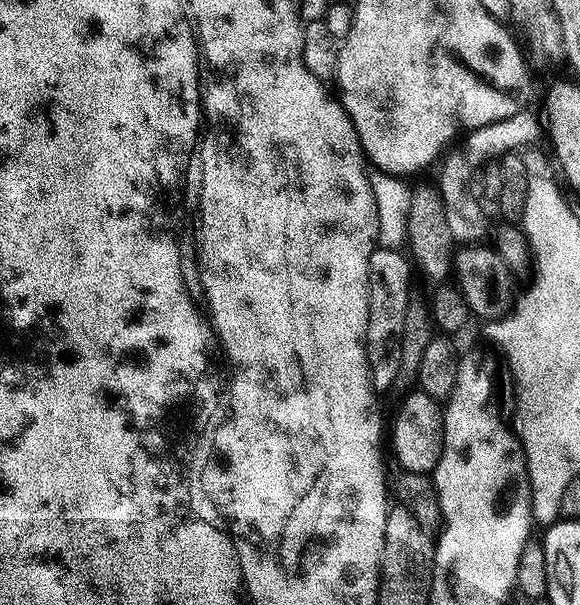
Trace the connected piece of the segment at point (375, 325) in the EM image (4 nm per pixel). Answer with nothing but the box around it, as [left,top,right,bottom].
[365,246,411,393]

